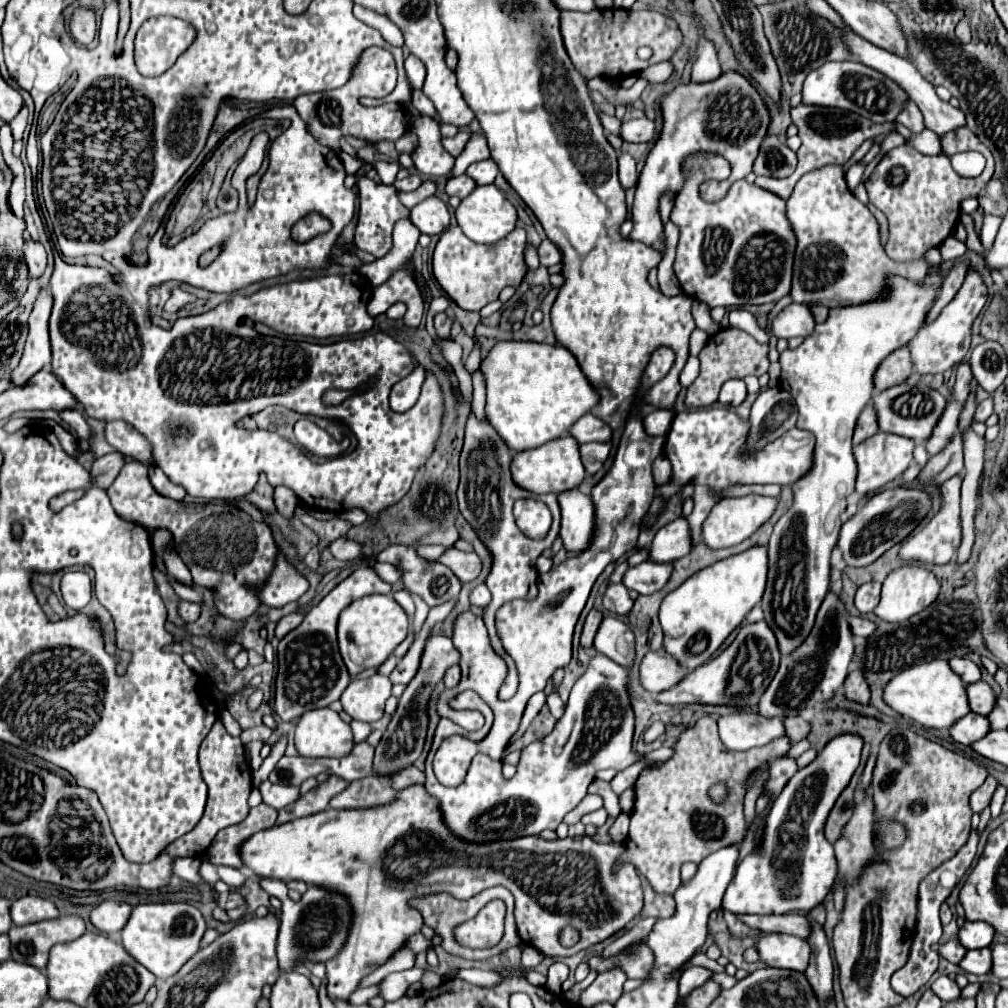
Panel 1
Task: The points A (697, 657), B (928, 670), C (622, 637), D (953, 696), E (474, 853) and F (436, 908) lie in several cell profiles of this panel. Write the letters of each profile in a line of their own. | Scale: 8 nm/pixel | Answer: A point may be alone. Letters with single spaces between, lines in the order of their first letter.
A
B D
C
E
F

